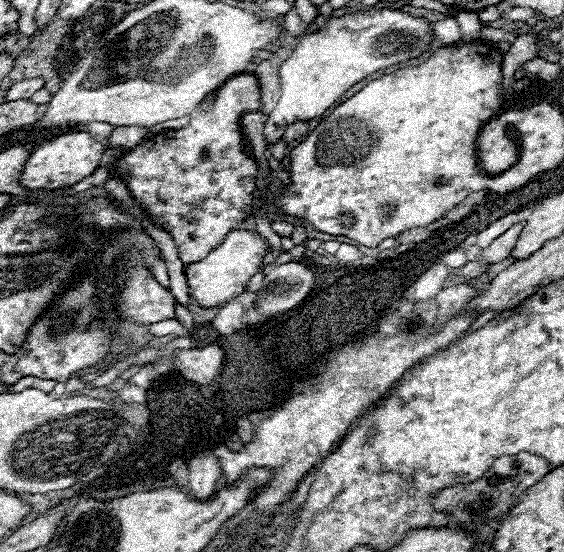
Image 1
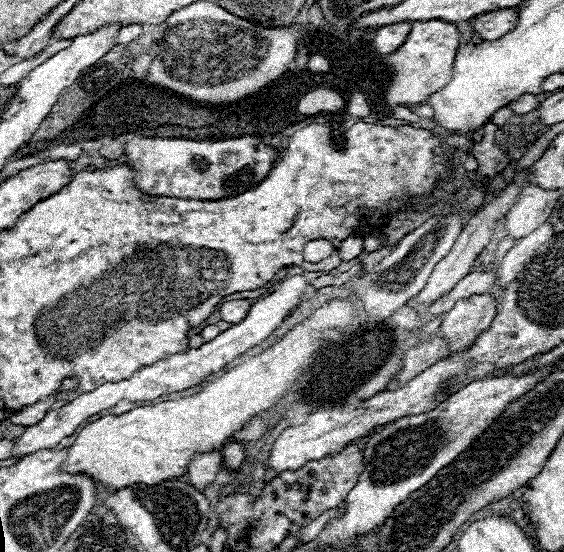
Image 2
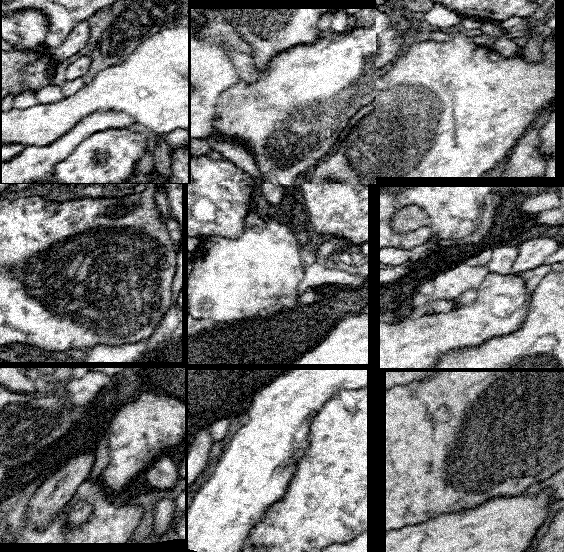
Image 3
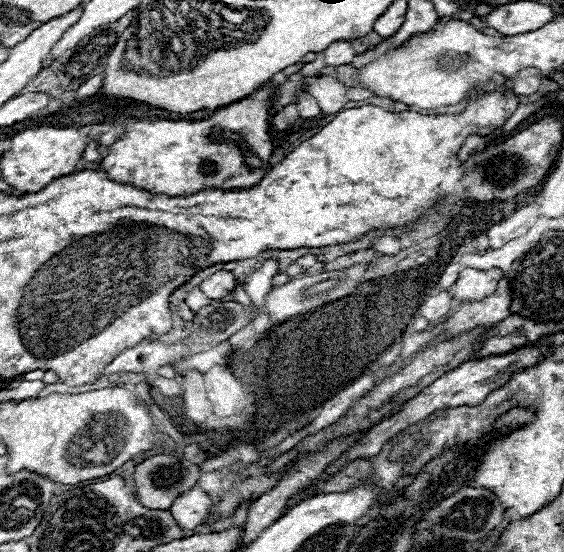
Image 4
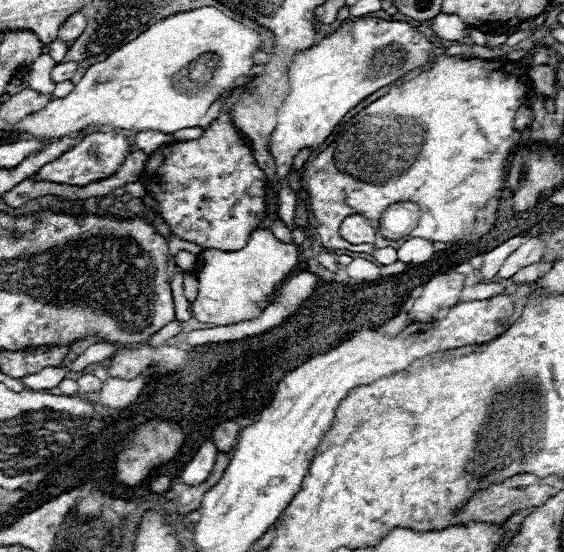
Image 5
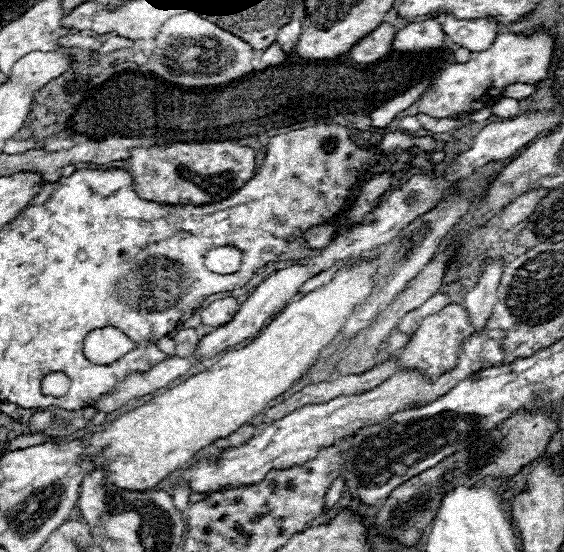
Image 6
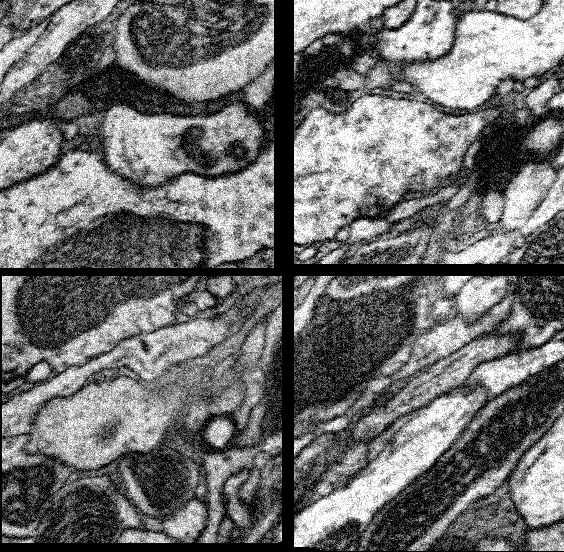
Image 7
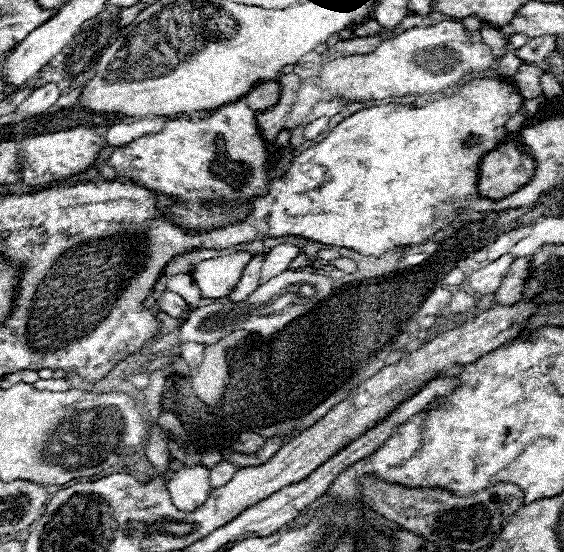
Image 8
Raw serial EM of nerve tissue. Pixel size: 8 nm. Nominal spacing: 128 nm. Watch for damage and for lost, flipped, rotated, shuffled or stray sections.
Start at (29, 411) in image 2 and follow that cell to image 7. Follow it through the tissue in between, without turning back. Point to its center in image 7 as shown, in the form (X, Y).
(42, 371)

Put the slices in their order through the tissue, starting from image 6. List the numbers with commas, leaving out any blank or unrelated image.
6, 2, 7, 4, 8, 1, 5, 3

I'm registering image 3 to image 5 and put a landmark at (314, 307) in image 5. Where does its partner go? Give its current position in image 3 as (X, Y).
(305, 302)

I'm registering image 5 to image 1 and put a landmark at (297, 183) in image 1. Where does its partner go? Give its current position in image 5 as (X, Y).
(307, 193)

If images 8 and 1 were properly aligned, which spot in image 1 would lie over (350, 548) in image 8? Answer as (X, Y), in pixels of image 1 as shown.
(362, 535)

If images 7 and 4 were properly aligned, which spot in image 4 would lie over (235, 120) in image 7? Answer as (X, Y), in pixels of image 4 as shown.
(244, 128)

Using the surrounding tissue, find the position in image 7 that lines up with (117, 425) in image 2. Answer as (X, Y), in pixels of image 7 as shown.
(105, 401)

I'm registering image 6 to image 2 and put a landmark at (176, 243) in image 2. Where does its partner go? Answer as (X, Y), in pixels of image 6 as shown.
(159, 243)

